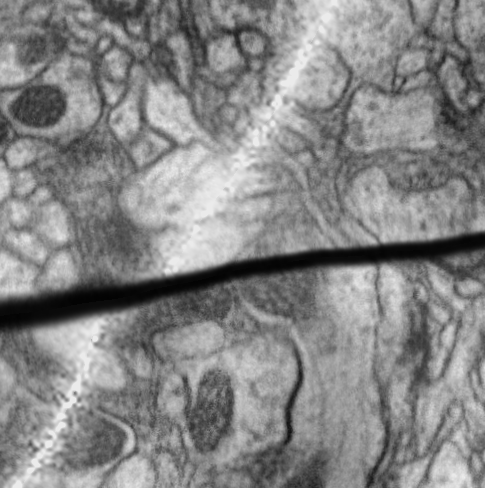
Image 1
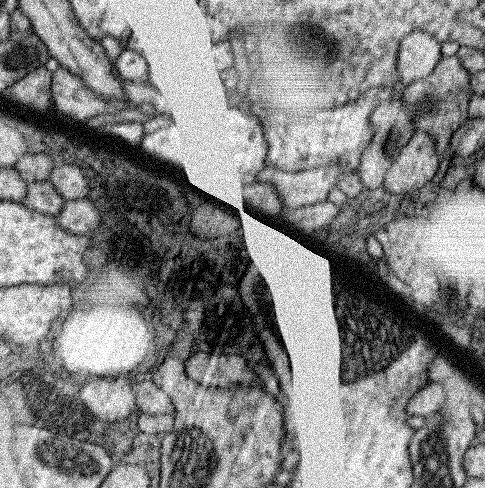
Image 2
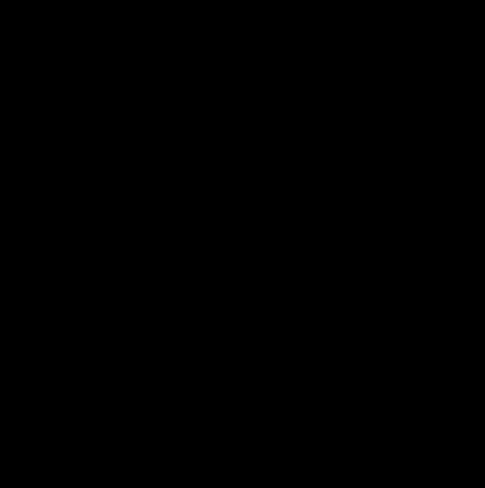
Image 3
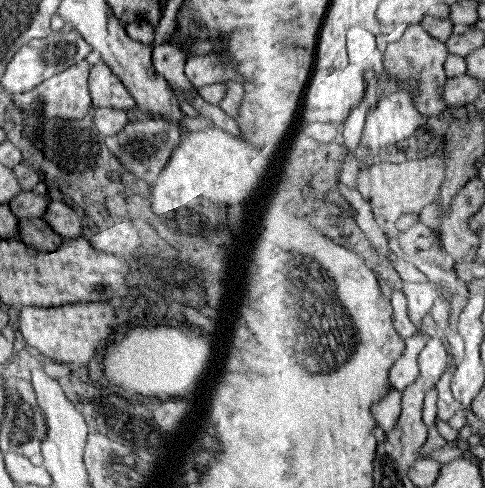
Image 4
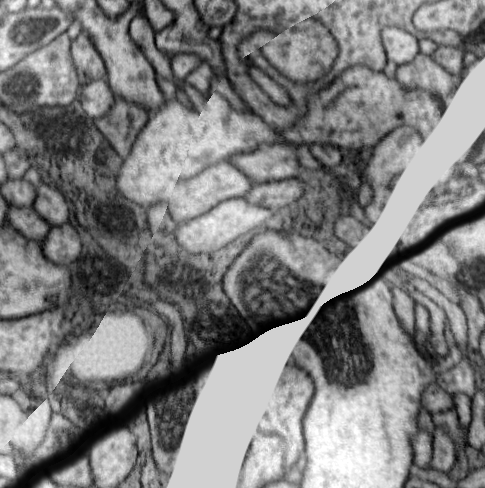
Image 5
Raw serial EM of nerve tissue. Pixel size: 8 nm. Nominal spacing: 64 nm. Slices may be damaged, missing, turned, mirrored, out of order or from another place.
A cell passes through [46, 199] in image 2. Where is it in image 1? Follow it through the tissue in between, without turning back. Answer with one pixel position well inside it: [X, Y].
[26, 245]

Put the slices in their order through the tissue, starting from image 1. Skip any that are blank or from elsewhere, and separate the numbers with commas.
1, 5, 4, 2

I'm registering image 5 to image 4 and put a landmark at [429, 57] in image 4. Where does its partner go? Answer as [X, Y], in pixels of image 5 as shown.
[443, 88]

